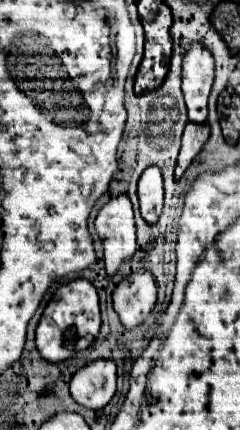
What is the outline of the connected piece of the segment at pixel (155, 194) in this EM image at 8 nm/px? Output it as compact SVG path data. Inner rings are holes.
M157 166L145 168L145 172L139 178L137 194L139 194L143 218L149 224L157 222L161 208L163 208L163 178L161 178L161 170Z

